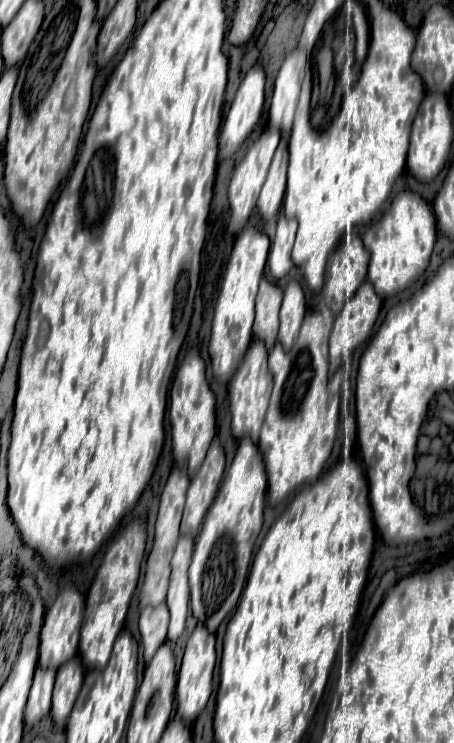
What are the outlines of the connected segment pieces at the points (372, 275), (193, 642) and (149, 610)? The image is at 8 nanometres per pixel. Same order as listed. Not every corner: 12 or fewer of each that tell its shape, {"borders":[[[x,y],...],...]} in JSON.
{"borders":[[[411,190],[395,194],[363,246],[379,296],[427,268],[437,224]],[[199,622],[187,640],[175,700],[193,724],[213,690],[215,638]],[[167,606],[141,610],[145,662],[167,640]]]}

